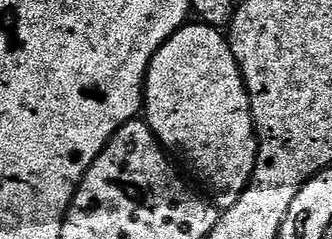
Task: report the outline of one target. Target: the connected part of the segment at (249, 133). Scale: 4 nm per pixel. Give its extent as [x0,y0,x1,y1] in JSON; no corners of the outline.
[142,24,256,212]

